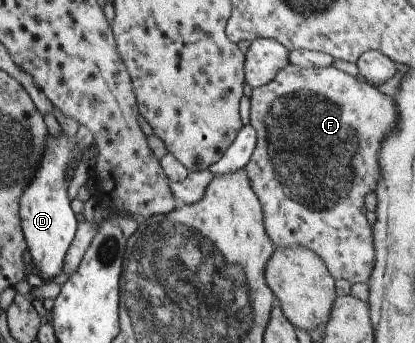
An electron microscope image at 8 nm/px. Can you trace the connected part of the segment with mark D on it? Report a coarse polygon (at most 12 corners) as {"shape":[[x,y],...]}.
{"shape":[[47,133],[36,172],[18,197],[35,274],[62,272],[77,220],[67,175],[75,136]]}

